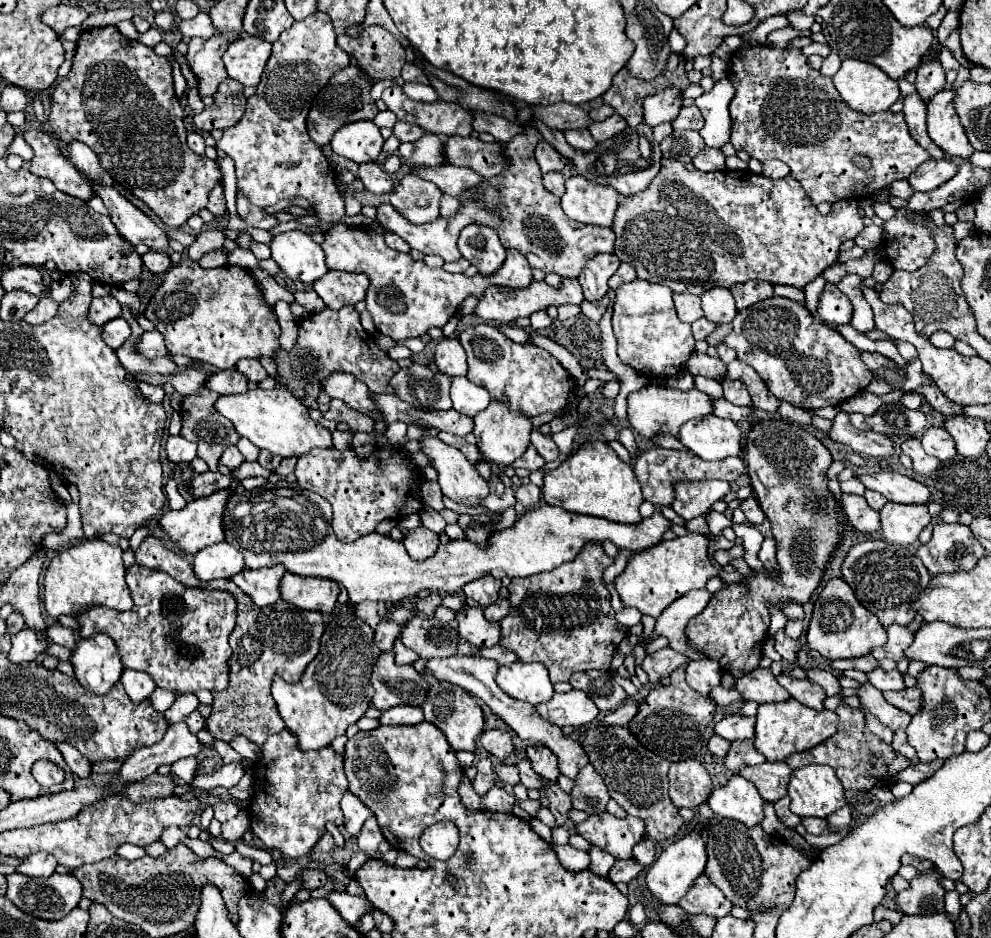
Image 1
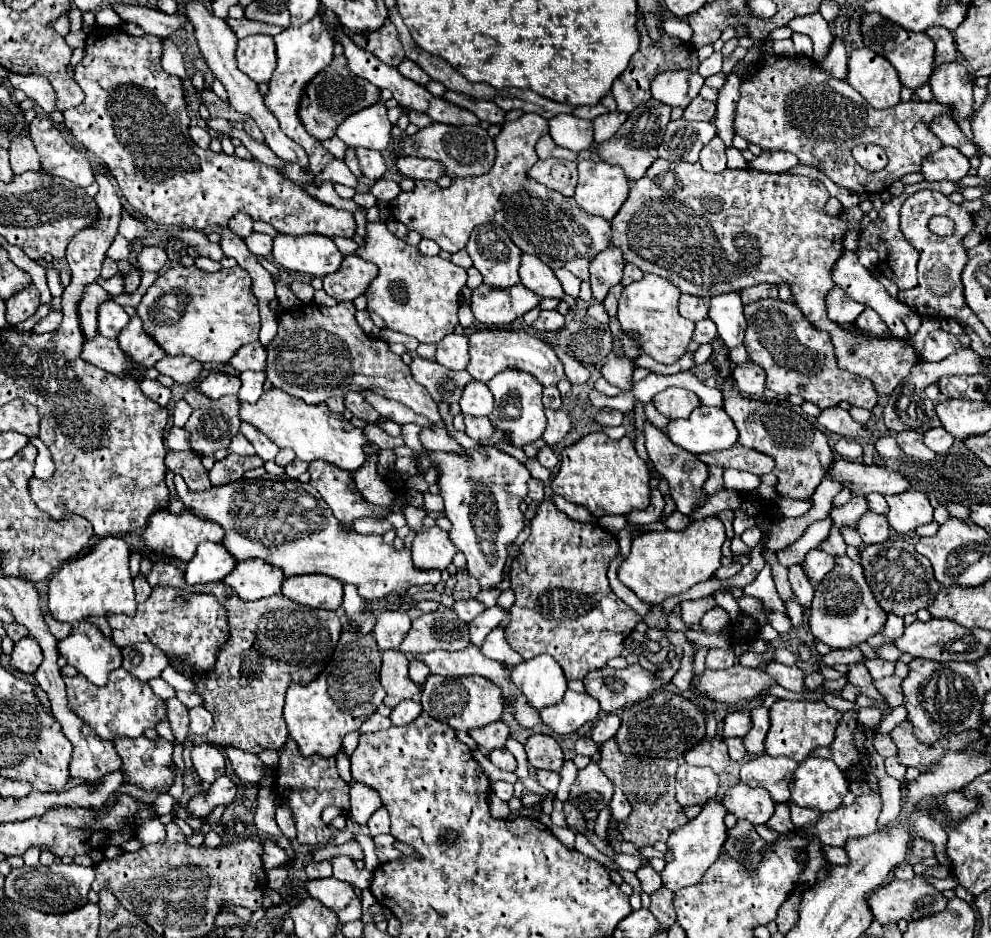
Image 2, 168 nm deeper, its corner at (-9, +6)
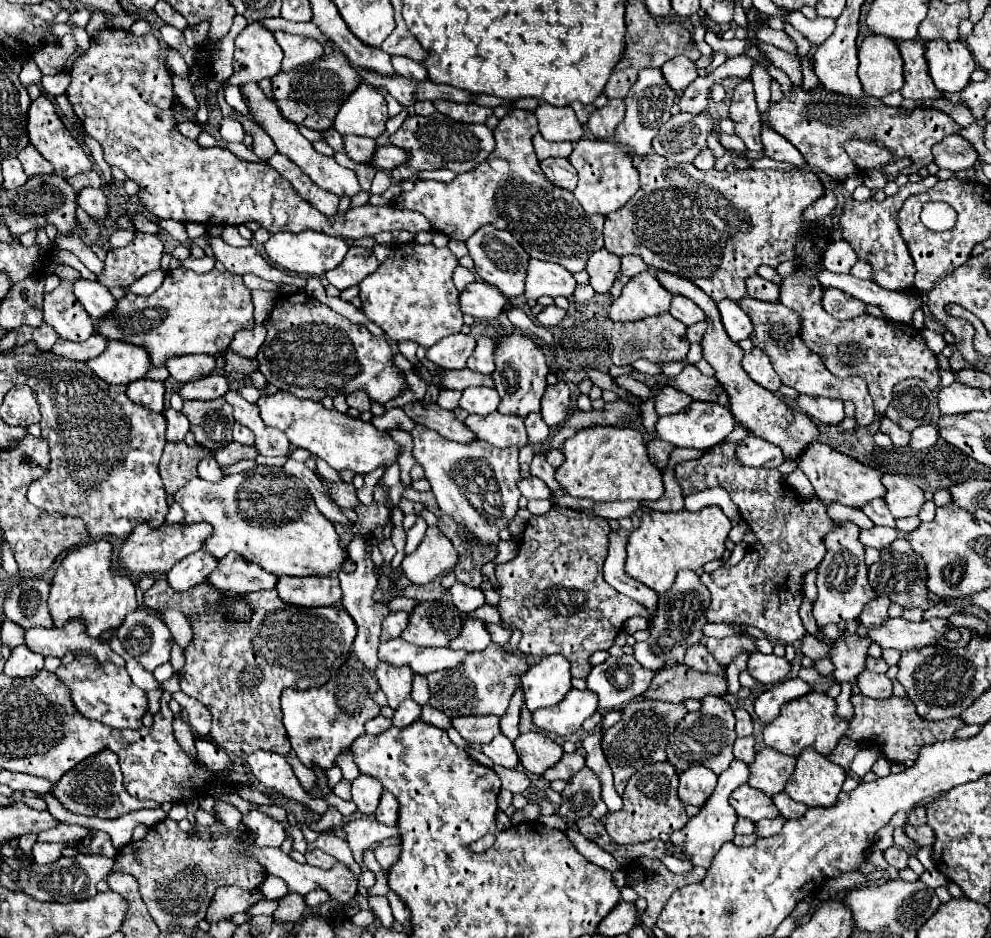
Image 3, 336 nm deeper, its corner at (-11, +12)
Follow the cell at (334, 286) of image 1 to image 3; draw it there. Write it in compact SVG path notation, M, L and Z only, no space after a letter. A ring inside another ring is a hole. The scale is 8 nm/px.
M349 248L343 264L339 264L339 268L333 268L331 272L327 272L327 280L329 284L333 284L339 290L347 290L351 286L357 286L365 276L373 274L379 266L379 260L375 258L375 254L367 248Z

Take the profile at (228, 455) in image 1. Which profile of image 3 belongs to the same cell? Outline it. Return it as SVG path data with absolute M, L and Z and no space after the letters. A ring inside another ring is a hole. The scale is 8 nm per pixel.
M235 424L233 426L233 440L243 444L243 446L253 446L253 436L251 436L251 430L241 426L241 424Z

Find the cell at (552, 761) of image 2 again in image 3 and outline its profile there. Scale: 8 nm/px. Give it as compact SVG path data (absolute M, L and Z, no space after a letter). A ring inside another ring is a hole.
M541 732L521 734L513 744L521 758L523 768L533 774L543 774L547 768L557 764L563 756L563 748Z

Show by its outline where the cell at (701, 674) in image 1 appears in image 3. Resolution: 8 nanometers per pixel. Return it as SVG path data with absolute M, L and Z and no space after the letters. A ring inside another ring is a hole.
M729 636L729 638L705 638L705 646L707 650L715 656L715 660L723 666L729 666L733 662L733 658L747 650L747 652L755 652L755 644L749 638L739 638L739 636Z

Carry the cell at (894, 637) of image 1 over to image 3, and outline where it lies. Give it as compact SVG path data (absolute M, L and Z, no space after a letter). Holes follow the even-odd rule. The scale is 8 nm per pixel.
M877 598L873 602L867 604L867 608L861 612L859 620L865 628L877 628L879 624L885 624L885 620L889 620L889 604L891 600L887 598Z

